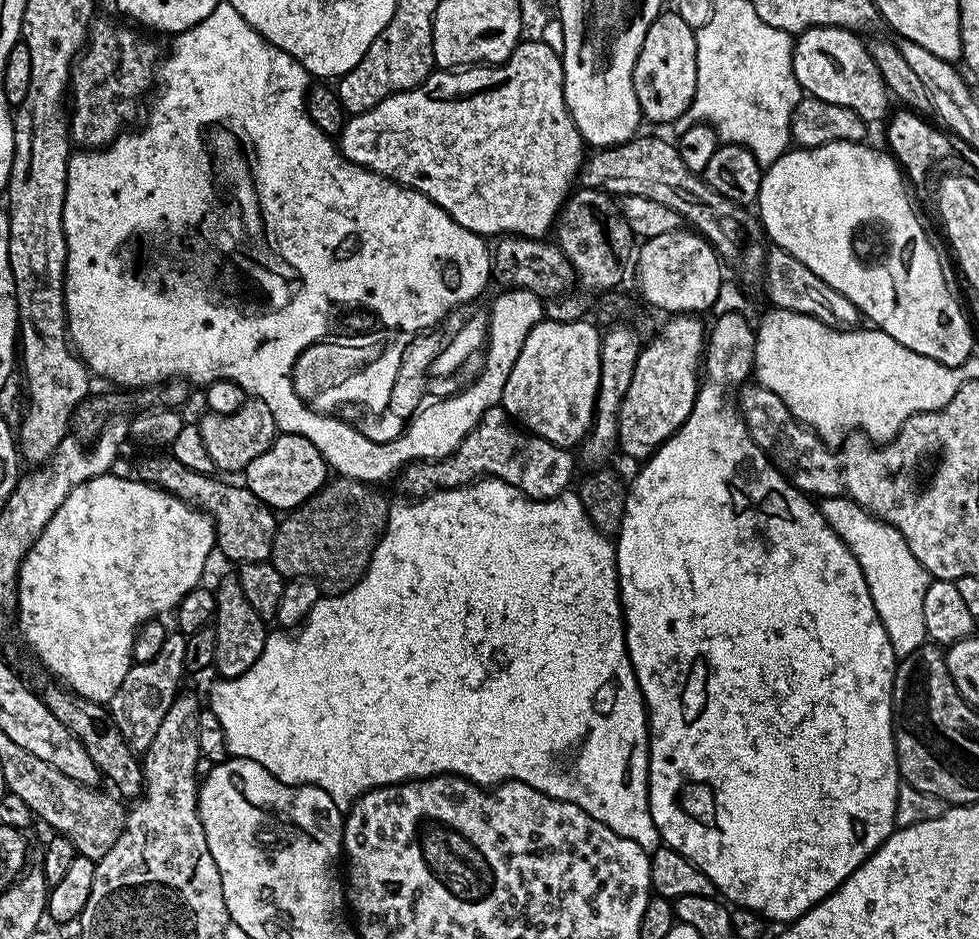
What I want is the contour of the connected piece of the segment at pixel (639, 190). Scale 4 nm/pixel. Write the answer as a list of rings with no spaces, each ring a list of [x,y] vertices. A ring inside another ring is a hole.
[[[637,134],[627,144],[593,151],[580,169],[581,188],[606,192],[613,198],[637,196],[662,202],[677,212],[685,225],[691,226],[736,271],[735,279],[741,285],[759,285],[764,278],[764,260],[768,256],[764,225],[747,207],[722,198],[697,173],[682,162],[675,143],[660,136]]]

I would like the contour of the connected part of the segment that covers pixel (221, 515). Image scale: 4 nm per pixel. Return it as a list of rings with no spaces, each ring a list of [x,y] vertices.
[[[171,454],[148,456],[144,461],[139,461],[138,476],[145,484],[153,484],[186,501],[193,508],[208,513],[212,517],[212,525],[216,527],[216,548],[226,559],[233,560],[233,565],[271,560],[277,513],[243,483],[227,484],[224,480],[215,480],[215,475],[190,470],[190,466],[182,466],[182,462]]]

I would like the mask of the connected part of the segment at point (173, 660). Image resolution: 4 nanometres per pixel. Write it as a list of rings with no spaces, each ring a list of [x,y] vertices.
[[[169,631],[166,642],[162,642],[162,650],[158,650],[158,654],[150,658],[150,662],[133,663],[126,678],[122,678],[122,686],[118,686],[114,698],[110,701],[110,711],[118,730],[122,730],[122,738],[126,738],[126,742],[138,754],[143,754],[150,742],[154,742],[154,734],[158,734],[158,726],[162,726],[166,710],[170,710],[181,691],[180,679],[186,676],[186,644],[183,632]]]

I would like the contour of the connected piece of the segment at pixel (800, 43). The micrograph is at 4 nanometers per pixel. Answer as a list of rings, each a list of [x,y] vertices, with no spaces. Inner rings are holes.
[[[807,28],[799,33],[793,43],[794,78],[807,95],[846,106],[865,122],[883,121],[889,115],[890,93],[874,66],[865,41],[856,36],[859,35],[851,28]]]

